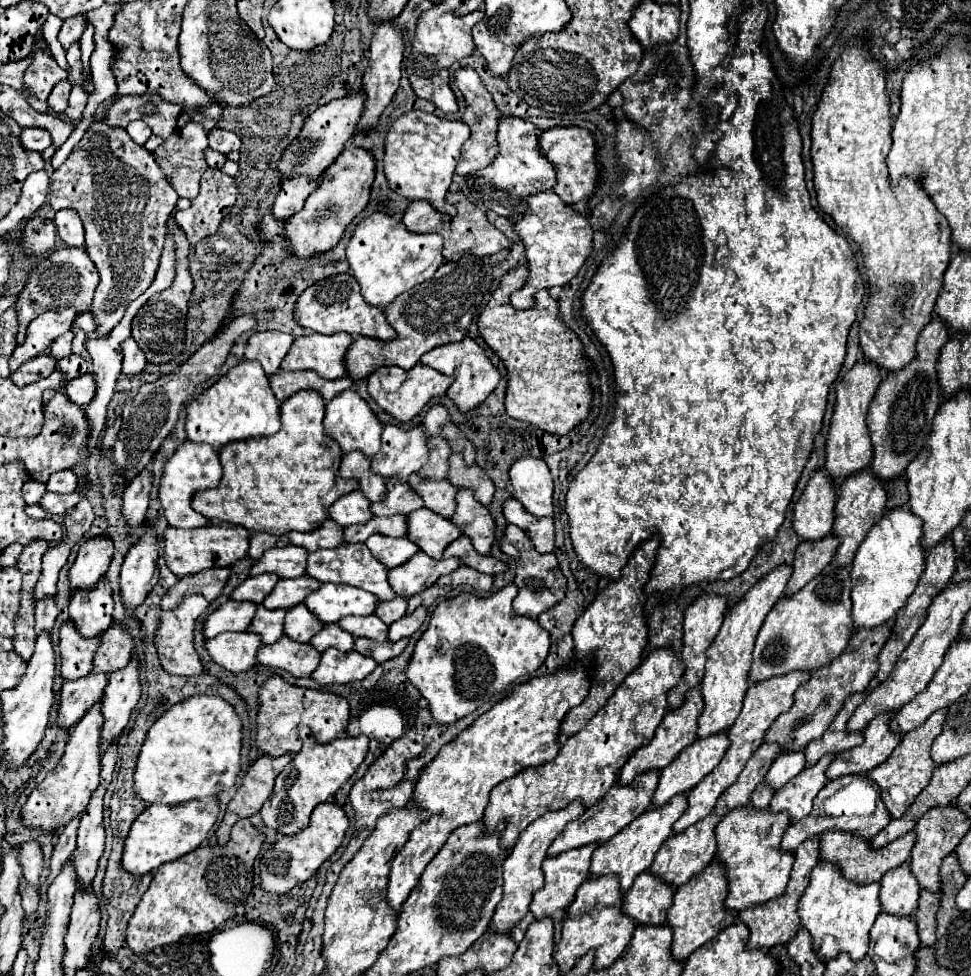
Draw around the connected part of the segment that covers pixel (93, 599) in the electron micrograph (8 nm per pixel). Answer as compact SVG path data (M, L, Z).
M105 575L95 583L95 589L79 589L79 593L71 595L69 617L75 621L77 629L85 637L103 633L113 621L111 613L113 591Z

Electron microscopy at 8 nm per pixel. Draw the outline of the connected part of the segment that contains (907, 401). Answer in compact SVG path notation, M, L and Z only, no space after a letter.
M933 319L919 335L917 355L915 359L899 373L889 373L885 381L879 385L867 415L867 427L873 441L873 463L871 473L881 479L895 479L905 473L907 465L921 453L931 433L933 417L941 405L937 371L935 363L941 353L941 347L949 341L949 331L945 329L941 319Z

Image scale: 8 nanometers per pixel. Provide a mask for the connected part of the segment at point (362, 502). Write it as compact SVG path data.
M357 489L353 493L343 495L339 501L335 501L335 505L331 505L329 509L329 517L337 521L341 527L367 523L373 517L371 501L367 501L367 497L363 497L363 493L359 493Z

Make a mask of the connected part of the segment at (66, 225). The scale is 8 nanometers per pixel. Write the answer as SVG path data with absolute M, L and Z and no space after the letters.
M63 209L55 213L55 227L59 237L69 245L69 247L83 247L85 243L85 233L83 233L83 223L81 217L73 209Z

